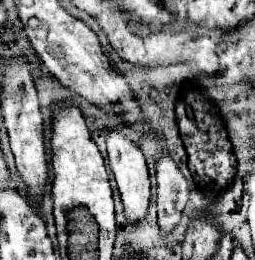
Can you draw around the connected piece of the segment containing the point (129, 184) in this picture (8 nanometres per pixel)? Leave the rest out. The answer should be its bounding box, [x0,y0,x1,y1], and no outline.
[107,128,149,220]

